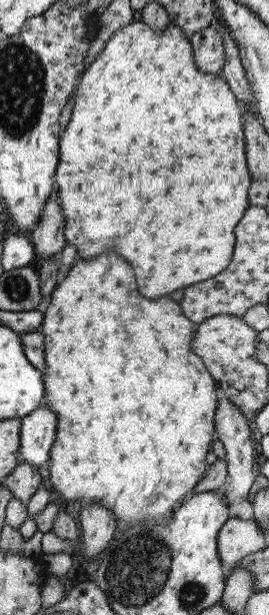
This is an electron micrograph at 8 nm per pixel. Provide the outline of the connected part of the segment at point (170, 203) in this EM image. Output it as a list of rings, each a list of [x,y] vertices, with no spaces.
[[[130,21],[116,30],[105,42],[103,50],[84,70],[81,80],[74,90],[72,111],[58,142],[59,158],[54,174],[55,192],[65,219],[64,240],[76,248],[76,258],[91,260],[95,254],[105,250],[115,250],[121,254],[135,272],[137,290],[145,298],[159,298],[173,290],[214,278],[231,261],[235,237],[234,228],[249,207],[247,191],[250,174],[246,167],[245,141],[240,103],[229,90],[228,84],[220,77],[202,73],[193,60],[193,52],[188,37],[175,25],[169,24],[159,32],[150,29],[143,21]]]

